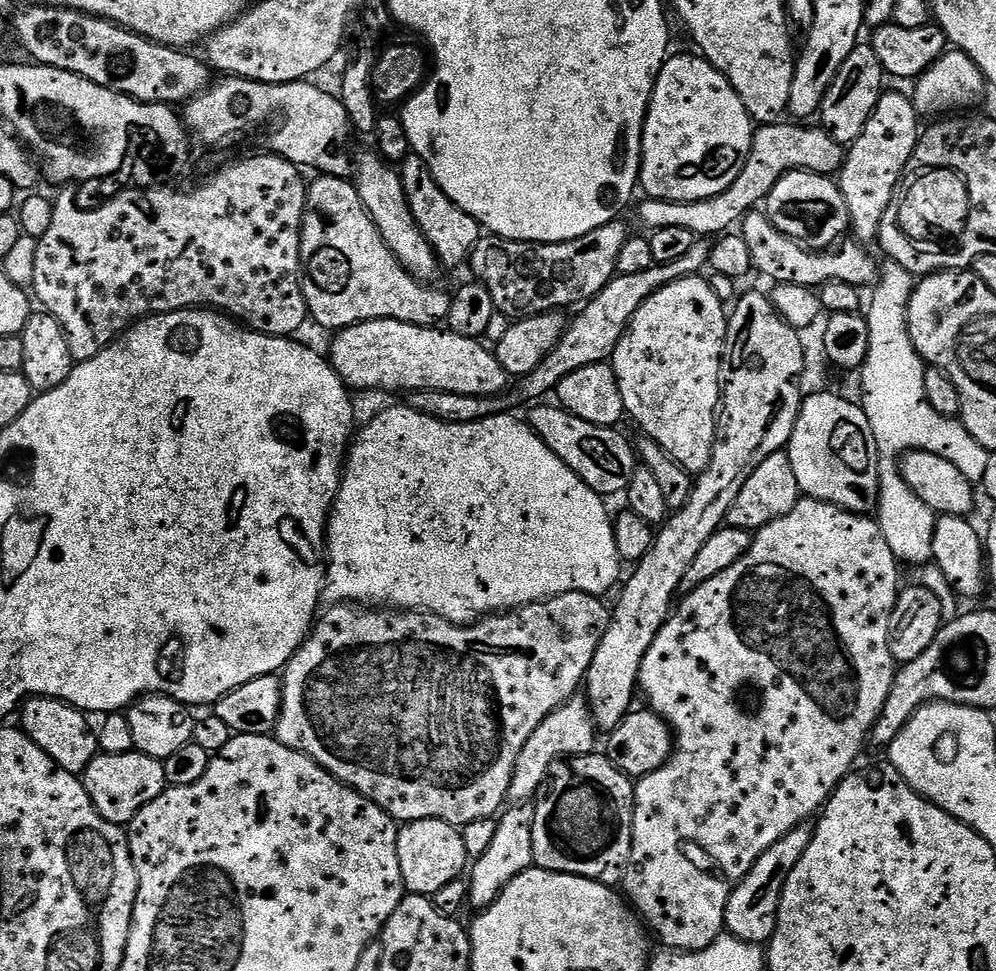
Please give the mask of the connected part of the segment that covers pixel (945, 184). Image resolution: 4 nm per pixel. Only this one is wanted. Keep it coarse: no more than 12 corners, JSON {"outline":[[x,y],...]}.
{"outline":[[925,169],[899,201],[899,226],[919,244],[959,241],[967,179]]}

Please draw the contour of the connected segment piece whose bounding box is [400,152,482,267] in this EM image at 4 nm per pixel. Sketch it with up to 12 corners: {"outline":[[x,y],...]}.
{"outline":[[416,153],[400,164],[419,228],[447,267],[482,229],[451,202]]}

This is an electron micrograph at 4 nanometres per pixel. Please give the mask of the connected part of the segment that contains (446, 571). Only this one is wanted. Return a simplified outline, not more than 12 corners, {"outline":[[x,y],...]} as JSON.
{"outline":[[513,414],[355,433],[324,596],[451,624],[621,579]]}

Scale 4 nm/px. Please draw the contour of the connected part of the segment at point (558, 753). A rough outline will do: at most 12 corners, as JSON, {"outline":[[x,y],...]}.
{"outline":[[587,695],[550,713],[522,746],[508,800],[531,801],[557,762],[595,753]]}

